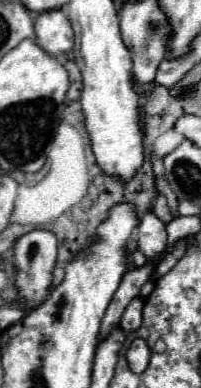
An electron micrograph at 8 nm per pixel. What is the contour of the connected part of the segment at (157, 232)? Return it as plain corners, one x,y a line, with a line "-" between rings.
145,213
137,227
137,243
147,261
161,257
167,249
167,231
165,223
155,217
155,213

